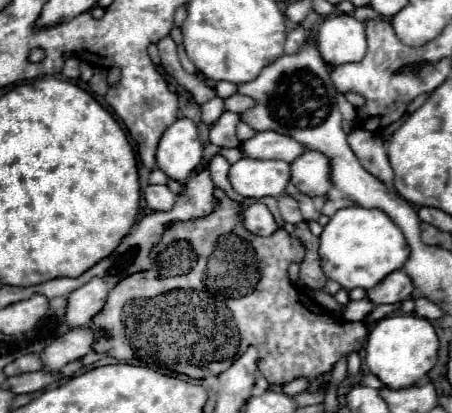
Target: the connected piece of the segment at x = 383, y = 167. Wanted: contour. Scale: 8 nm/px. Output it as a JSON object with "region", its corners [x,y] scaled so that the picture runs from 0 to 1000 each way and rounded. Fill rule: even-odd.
{"region":[[[792,312],[770,322],[770,351],[779,356],[783,375],[792,380],[792,390],[814,419],[832,424],[850,443],[863,443],[872,433],[872,419],[854,375],[854,341],[841,327]]]}

